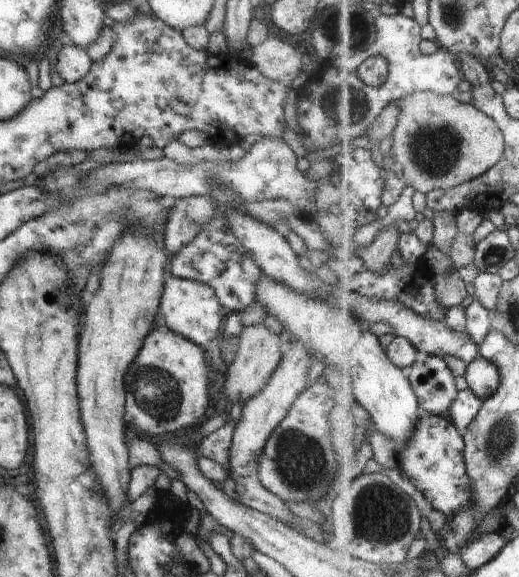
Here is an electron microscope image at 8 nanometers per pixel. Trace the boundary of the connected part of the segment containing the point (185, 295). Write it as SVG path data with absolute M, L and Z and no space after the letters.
M167 273L164 277L164 291L160 297L159 313L164 317L167 328L205 349L209 354L220 355L224 319L220 315L222 304L214 289L206 283L183 280Z

